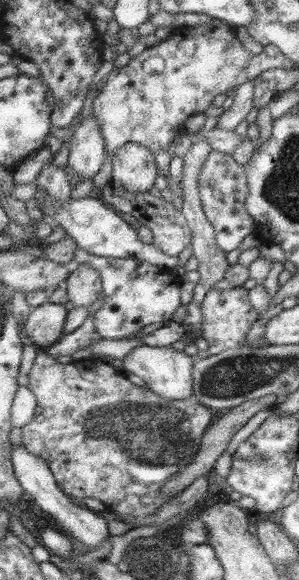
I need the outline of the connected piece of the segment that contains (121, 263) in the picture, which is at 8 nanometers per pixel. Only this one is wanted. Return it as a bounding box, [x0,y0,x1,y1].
[71,247,180,340]

